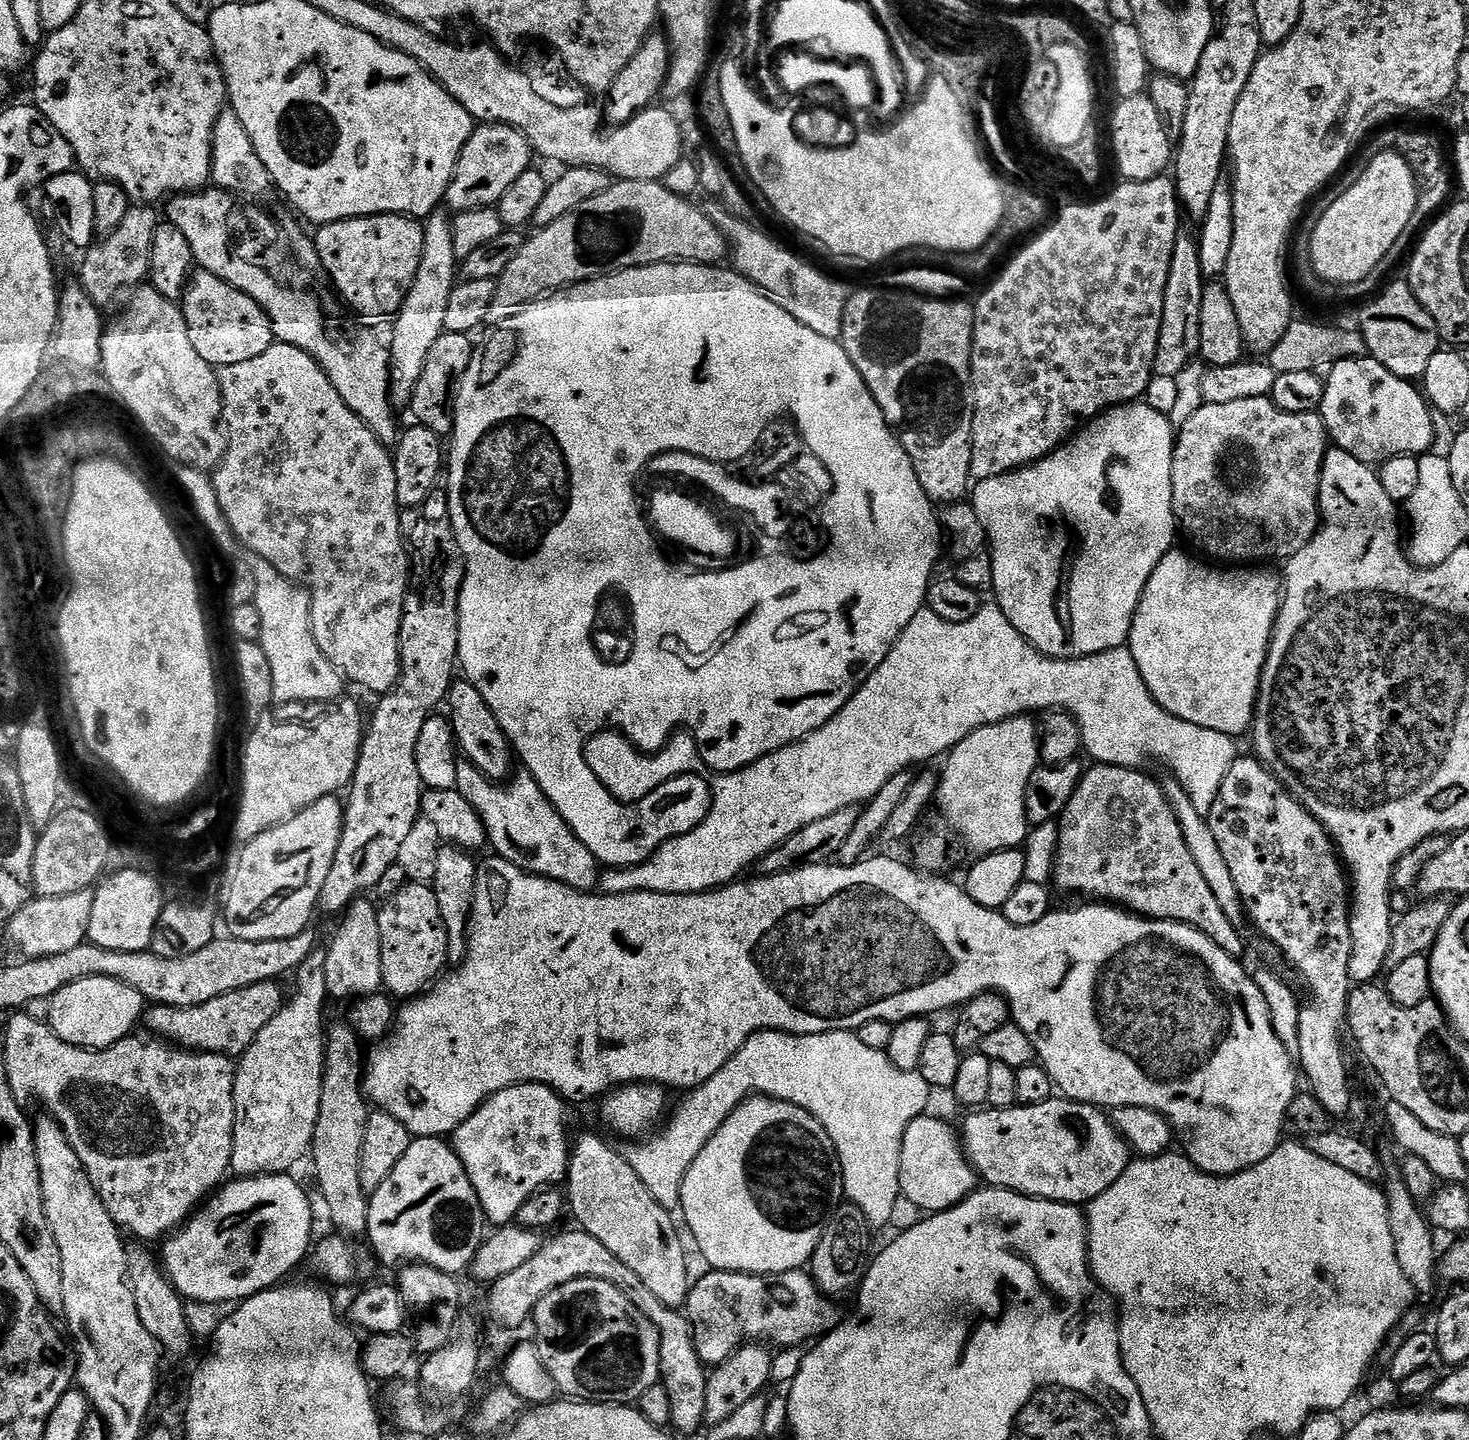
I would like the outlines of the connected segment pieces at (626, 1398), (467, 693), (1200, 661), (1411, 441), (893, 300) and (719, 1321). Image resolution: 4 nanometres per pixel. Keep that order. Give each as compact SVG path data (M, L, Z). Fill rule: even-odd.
M575 1280L555 1288L534 1313L534 1324L540 1327L540 1357L556 1384L557 1393L581 1402L593 1404L631 1405L642 1393L660 1380L660 1331L652 1324L644 1324L644 1315L622 1290L612 1292L615 1286L601 1280Z
M464 678L453 681L452 688L446 697L446 706L450 708L448 721L452 727L452 735L456 739L457 749L467 763L474 765L481 775L491 782L505 781L503 779L512 768L512 760L514 764L514 754L507 736L501 730L493 712L478 694L477 688Z
M1173 550L1165 554L1162 562L1150 574L1150 582L1146 582L1146 590L1138 602L1138 610L1132 619L1132 629L1128 635L1127 647L1130 649L1136 668L1142 674L1142 678L1150 694L1171 716L1178 720L1185 720L1188 724L1202 726L1206 730L1216 730L1218 734L1224 734L1233 738L1247 733L1252 727L1252 716L1256 712L1256 695L1260 689L1260 675L1264 669L1264 663L1268 657L1268 644L1272 641L1272 632L1276 628L1276 615L1280 612L1282 599L1282 580L1272 570L1224 570L1219 572L1219 567L1203 568L1199 559L1191 560L1184 552Z
M1370 355L1340 360L1329 367L1326 374L1328 376L1324 380L1324 393L1318 411L1324 428L1328 431L1328 439L1335 447L1346 450L1346 454L1369 466L1379 466L1384 461L1399 456L1420 458L1429 451L1427 448L1436 436L1436 428L1432 425L1434 412L1424 399L1423 391L1413 381L1390 374L1390 370L1382 366L1382 362Z
M864 288L861 292L853 291L848 297L842 318L840 343L846 354L850 354L850 362L862 374L866 386L872 397L878 402L882 414L886 418L888 427L896 433L900 445L906 450L910 462L914 466L914 474L918 474L918 482L922 482L922 490L926 490L926 498L932 500L933 505L949 506L961 503L969 495L972 471L970 458L972 457L972 423L974 422L974 402L972 401L972 335L976 314L971 303L961 298L929 298L923 294L915 296L912 292L891 292L888 288Z
M705 1271L700 1281L693 1283L688 1291L686 1315L692 1327L692 1337L696 1343L696 1353L706 1366L725 1364L732 1354L745 1342L769 1342L780 1344L781 1349L803 1345L803 1340L811 1341L821 1334L832 1331L837 1323L836 1308L831 1299L816 1287L815 1280L807 1271L777 1272L770 1276L757 1276L751 1272Z

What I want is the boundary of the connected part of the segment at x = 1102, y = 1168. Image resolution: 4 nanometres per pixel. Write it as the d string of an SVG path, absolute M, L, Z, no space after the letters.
M1053 1098L1042 1102L1038 1106L1030 1106L1029 1104L1022 1104L1011 1108L993 1108L988 1106L983 1110L973 1111L971 1114L973 1116L968 1116L964 1120L964 1132L962 1128L962 1147L964 1154L968 1157L972 1167L976 1169L979 1179L985 1185L993 1188L1009 1188L1011 1192L1021 1192L1023 1196L1035 1196L1041 1200L1053 1200L1059 1204L1087 1206L1092 1203L1094 1198L1098 1198L1098 1194L1102 1194L1107 1188L1114 1186L1114 1182L1118 1182L1118 1178L1122 1178L1122 1174L1130 1163L1128 1143L1116 1131L1109 1113L1105 1109L1097 1108L1094 1104L1077 1104L1076 1101L1067 1098Z

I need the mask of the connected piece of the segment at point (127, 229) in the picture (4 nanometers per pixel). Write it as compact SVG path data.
M143 202L129 207L114 231L97 239L92 247L83 253L84 261L80 264L78 283L96 305L105 306L104 304L110 303L123 288L131 289L145 281L150 266L150 246L154 242L154 230L158 223L156 210Z

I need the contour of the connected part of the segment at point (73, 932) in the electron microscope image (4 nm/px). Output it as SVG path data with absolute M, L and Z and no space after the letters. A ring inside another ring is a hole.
M84 889L80 893L68 894L66 897L32 898L26 906L14 914L5 930L9 944L23 959L38 959L74 950L75 946L87 941L90 910L94 906L95 891Z

